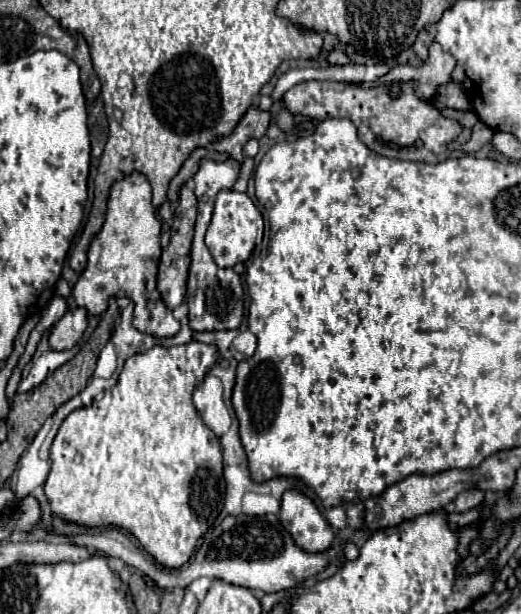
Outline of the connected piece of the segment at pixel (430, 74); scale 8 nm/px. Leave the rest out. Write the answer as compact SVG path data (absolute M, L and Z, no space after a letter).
M432 43L430 49L432 49L432 53L430 53L430 57L428 57L428 61L424 65L418 65L418 67L398 65L388 75L384 75L382 79L378 79L374 83L362 83L362 85L394 83L394 93L398 93L400 91L396 87L398 81L414 79L416 81L418 95L430 99L432 97L432 91L436 91L436 87L450 83L450 75L452 75L454 67L456 67L456 59L448 51L442 51L442 45L440 43Z

